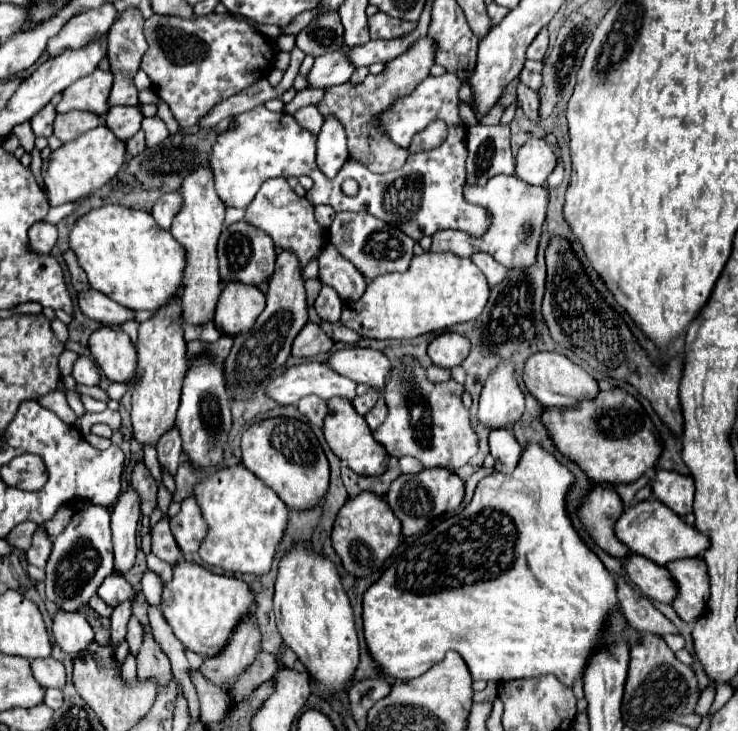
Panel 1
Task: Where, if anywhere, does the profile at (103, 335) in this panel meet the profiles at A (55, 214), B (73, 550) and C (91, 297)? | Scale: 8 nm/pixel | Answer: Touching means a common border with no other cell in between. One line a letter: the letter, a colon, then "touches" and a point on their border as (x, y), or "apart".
A: apart
B: apart
C: touches (112, 326)

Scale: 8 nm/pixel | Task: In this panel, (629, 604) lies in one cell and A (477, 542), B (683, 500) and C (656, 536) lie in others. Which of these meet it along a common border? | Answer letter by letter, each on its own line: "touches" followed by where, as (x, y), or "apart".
A: touches (616, 594)
B: apart
C: apart

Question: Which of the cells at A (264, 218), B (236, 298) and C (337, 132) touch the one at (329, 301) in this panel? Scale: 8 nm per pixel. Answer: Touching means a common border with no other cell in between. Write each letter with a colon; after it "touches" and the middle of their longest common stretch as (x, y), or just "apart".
A: apart
B: apart
C: apart

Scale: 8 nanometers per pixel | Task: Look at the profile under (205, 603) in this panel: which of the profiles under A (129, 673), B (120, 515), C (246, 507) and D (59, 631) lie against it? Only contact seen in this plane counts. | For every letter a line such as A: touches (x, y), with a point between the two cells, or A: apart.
A: apart
B: apart
C: touches (212, 568)
D: apart

